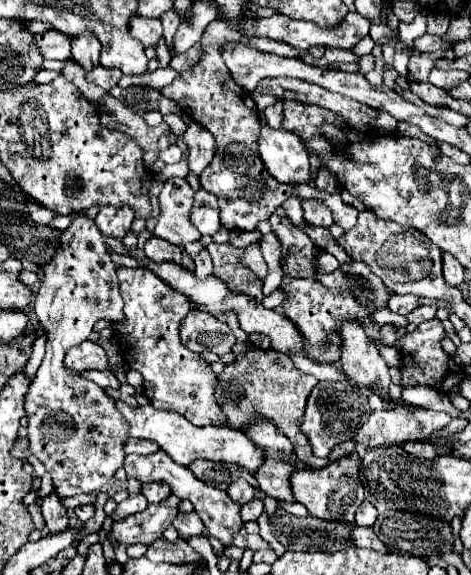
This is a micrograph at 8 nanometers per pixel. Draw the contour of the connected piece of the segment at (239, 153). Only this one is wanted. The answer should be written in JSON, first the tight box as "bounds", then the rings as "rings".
{"bounds":[161,20,359,230],"rings":[[[213,20],[205,28],[205,34],[201,38],[203,54],[201,54],[199,64],[187,72],[181,72],[179,78],[171,86],[161,88],[161,94],[165,94],[167,98],[173,98],[183,108],[183,112],[187,112],[201,126],[205,126],[217,140],[215,158],[203,170],[203,174],[199,176],[201,178],[199,182],[207,192],[211,192],[219,198],[221,224],[229,230],[235,230],[235,228],[237,230],[255,230],[255,224],[259,220],[269,218],[277,206],[281,206],[287,198],[291,198],[291,194],[299,194],[299,200],[317,198],[319,202],[323,202],[333,212],[335,224],[339,224],[343,230],[351,230],[357,222],[359,212],[353,206],[343,204],[339,194],[321,192],[313,184],[297,184],[297,186],[279,184],[279,182],[275,182],[275,178],[271,178],[271,174],[267,174],[267,170],[257,154],[257,146],[255,146],[255,142],[259,138],[259,128],[261,128],[257,106],[251,98],[251,92],[247,92],[245,88],[239,88],[233,82],[229,68],[225,66],[225,62],[221,58],[221,52],[223,52],[225,45],[237,44],[237,42],[244,45],[250,44],[258,50],[279,56],[300,57],[305,63],[320,68],[327,68],[329,64],[334,62],[358,62],[358,58],[350,50],[327,48],[323,57],[315,58],[308,50],[298,50],[283,42],[269,38],[247,38],[235,30],[229,30],[229,26],[221,24],[219,20]]]}

